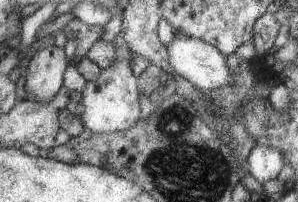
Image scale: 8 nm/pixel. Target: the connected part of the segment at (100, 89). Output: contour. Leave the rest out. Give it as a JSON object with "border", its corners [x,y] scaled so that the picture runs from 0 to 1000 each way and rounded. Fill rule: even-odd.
{"border":[[[409,168],[386,193],[393,233],[393,312],[366,342],[349,342],[319,401],[302,401],[292,431],[268,460],[282,554],[279,609],[292,644],[332,658],[406,658],[453,629],[473,599],[473,520],[466,520],[466,406],[446,361],[440,322],[440,262],[433,213]]]}

